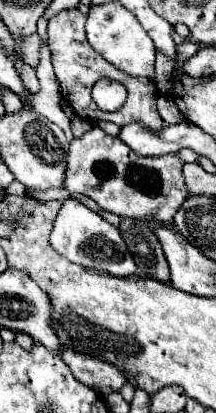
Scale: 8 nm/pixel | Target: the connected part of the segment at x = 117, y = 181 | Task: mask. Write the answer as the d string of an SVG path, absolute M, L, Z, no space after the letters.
M92 127L88 133L70 143L66 179L62 187L70 193L80 193L94 199L102 209L120 217L172 223L174 213L188 197L182 167L184 161L178 157L178 153L140 157L130 151L122 139L104 133L100 127Z

